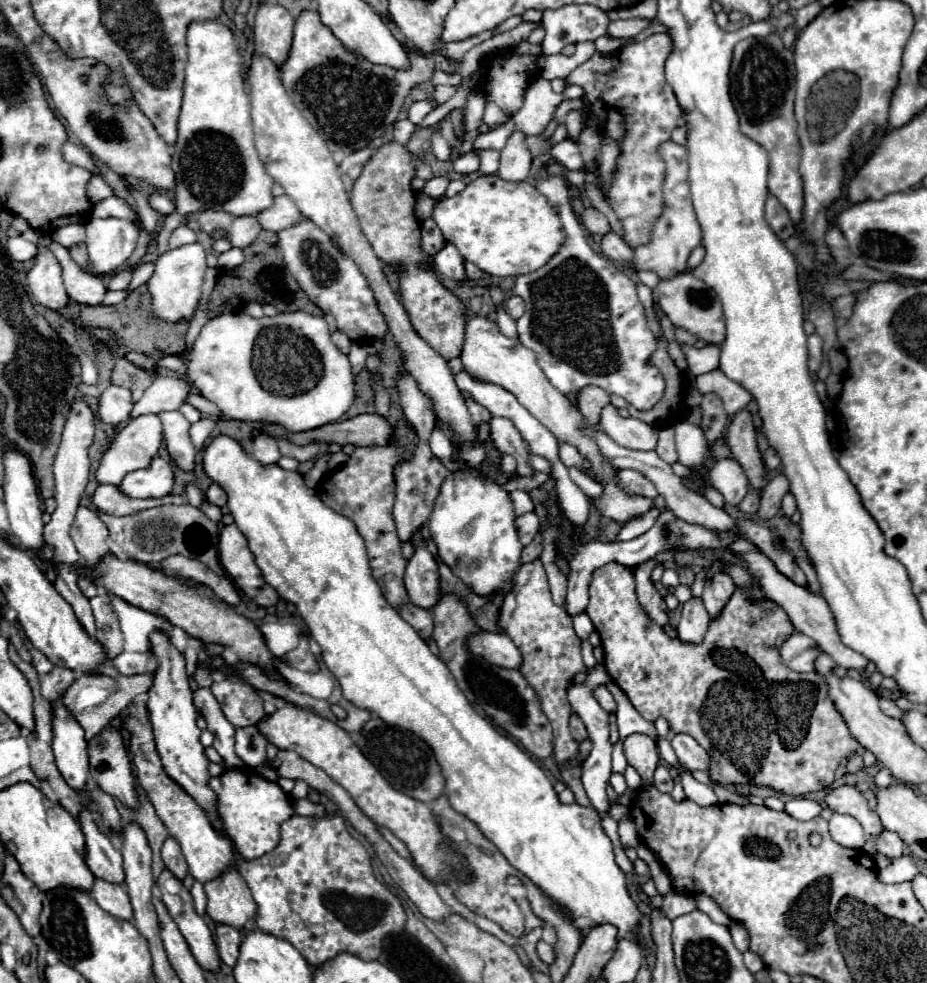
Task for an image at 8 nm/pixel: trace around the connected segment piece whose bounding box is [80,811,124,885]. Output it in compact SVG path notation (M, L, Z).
M90 811L80 813L80 825L86 835L86 863L98 879L108 879L108 883L124 883L124 859L114 847L112 839L96 827L94 815Z

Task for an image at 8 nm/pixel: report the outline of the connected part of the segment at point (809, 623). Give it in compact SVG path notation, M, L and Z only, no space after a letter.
M738 537L738 539L732 543L730 551L734 551L734 553L742 553L742 561L748 563L748 571L754 573L754 575L760 579L760 585L762 585L764 593L766 593L772 601L776 601L776 603L782 605L782 609L788 613L790 621L794 623L796 631L800 631L800 633L812 637L812 639L822 647L824 653L828 653L836 663L840 663L840 667L856 669L856 671L860 673L860 681L862 681L868 689L872 689L868 677L864 677L864 671L866 671L868 659L866 659L864 655L852 651L850 647L846 647L846 645L840 641L840 635L838 635L838 631L836 631L834 615L832 615L832 611L830 611L826 599L824 599L820 593L812 593L812 591L806 589L806 587L794 585L790 579L786 579L782 573L778 573L778 569L774 567L774 563L772 563L766 555L762 555L752 543L748 543L748 541L742 539L742 537Z

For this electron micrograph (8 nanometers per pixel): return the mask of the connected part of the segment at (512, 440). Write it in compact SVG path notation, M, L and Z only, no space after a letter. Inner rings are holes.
M492 417L490 419L490 437L496 445L496 449L506 455L514 455L518 461L518 475L520 477L534 477L536 469L530 465L530 453L528 447L524 447L524 439L520 439L520 433L516 431L516 427L512 427L510 419L504 417Z

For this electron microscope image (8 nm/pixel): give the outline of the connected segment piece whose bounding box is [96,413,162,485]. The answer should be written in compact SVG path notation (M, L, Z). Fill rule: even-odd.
M148 413L148 415L140 415L136 419L132 419L118 435L118 439L114 441L114 445L108 449L108 453L102 457L100 467L96 471L96 479L98 483L112 483L112 485L120 485L124 475L136 471L136 469L144 469L148 467L148 463L152 461L152 457L156 455L158 447L162 443L162 423L160 417L156 413Z

